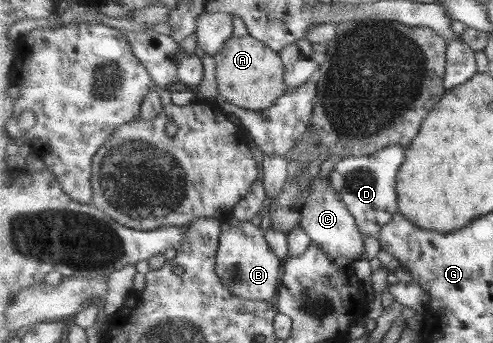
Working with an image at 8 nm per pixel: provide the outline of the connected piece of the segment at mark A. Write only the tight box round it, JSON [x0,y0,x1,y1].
[214,36,288,111]

